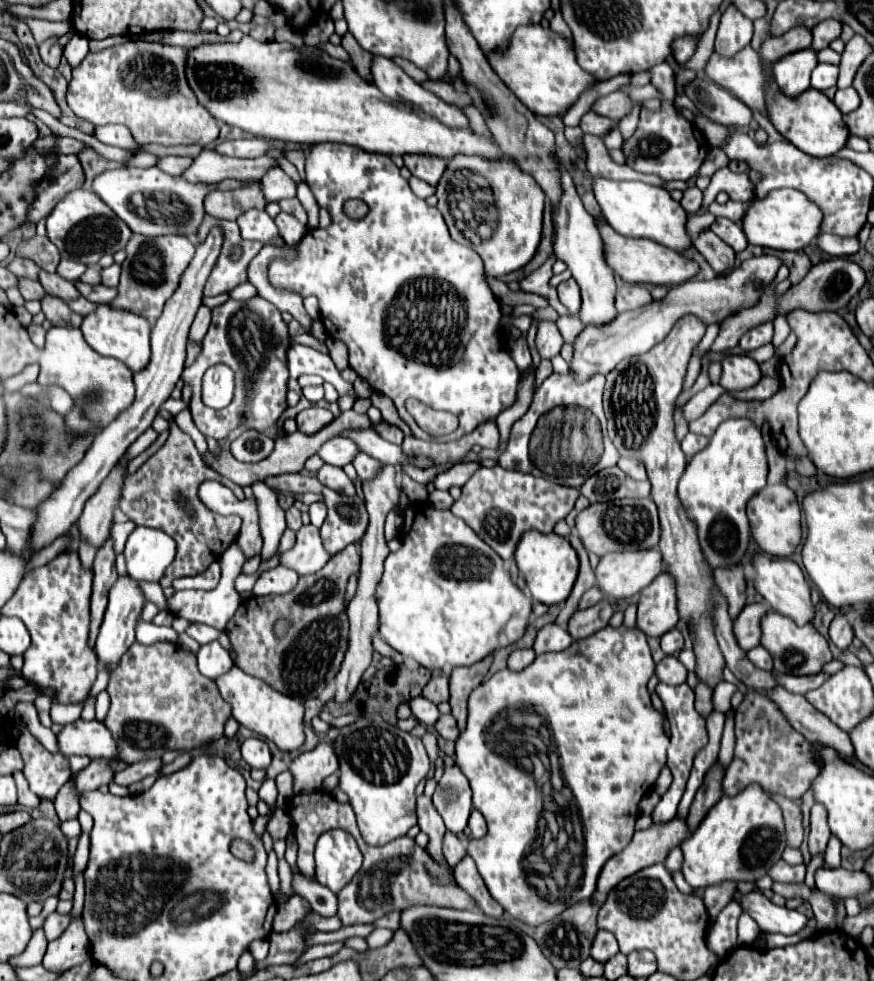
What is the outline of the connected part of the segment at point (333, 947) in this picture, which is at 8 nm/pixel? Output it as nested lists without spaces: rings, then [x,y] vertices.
[[[337,941],[329,944],[318,944],[310,947],[307,951],[305,951],[305,953],[303,953],[301,959],[297,961],[297,965],[302,965],[303,963],[313,959],[331,956],[337,953],[342,946],[344,946],[344,941]]]

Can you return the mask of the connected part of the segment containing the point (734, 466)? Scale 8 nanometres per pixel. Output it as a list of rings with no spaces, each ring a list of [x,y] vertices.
[[[737,417],[723,421],[713,437],[709,439],[707,447],[701,449],[697,455],[693,455],[687,463],[687,469],[679,481],[679,497],[685,503],[687,515],[697,523],[699,527],[699,543],[703,549],[703,555],[711,569],[717,567],[731,567],[741,561],[745,555],[751,533],[749,533],[749,521],[745,515],[745,505],[751,495],[755,495],[759,489],[763,489],[767,483],[767,453],[765,453],[765,441],[761,435],[761,429],[753,425],[751,419]]]

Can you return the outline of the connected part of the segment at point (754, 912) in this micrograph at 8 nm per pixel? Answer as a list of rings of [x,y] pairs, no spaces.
[[[737,893],[735,899],[741,903],[743,911],[747,911],[757,921],[763,933],[795,935],[809,925],[809,917],[805,913],[787,907],[777,907],[761,893],[747,893],[743,897]]]

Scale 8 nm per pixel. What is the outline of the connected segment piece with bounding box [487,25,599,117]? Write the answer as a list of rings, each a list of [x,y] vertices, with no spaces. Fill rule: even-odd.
[[[543,25],[517,27],[509,49],[503,53],[489,53],[487,59],[495,73],[505,81],[505,85],[509,85],[509,89],[513,89],[513,93],[535,115],[563,117],[583,95],[583,91],[589,91],[595,83],[599,83],[597,77],[577,65],[573,39]]]

